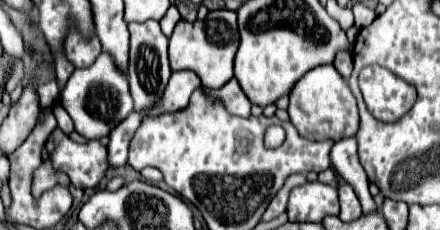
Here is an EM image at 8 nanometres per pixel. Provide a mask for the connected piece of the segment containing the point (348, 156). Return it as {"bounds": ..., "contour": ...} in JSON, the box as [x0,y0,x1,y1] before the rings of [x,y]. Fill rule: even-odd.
{"bounds":[329,138,377,214],"contour":[[[345,138],[345,140],[335,142],[329,156],[331,156],[331,166],[337,170],[337,174],[353,186],[353,190],[355,190],[361,206],[363,206],[363,214],[377,210],[375,200],[369,194],[367,174],[365,174],[363,166],[359,164],[359,158],[357,158],[357,140]]]}

